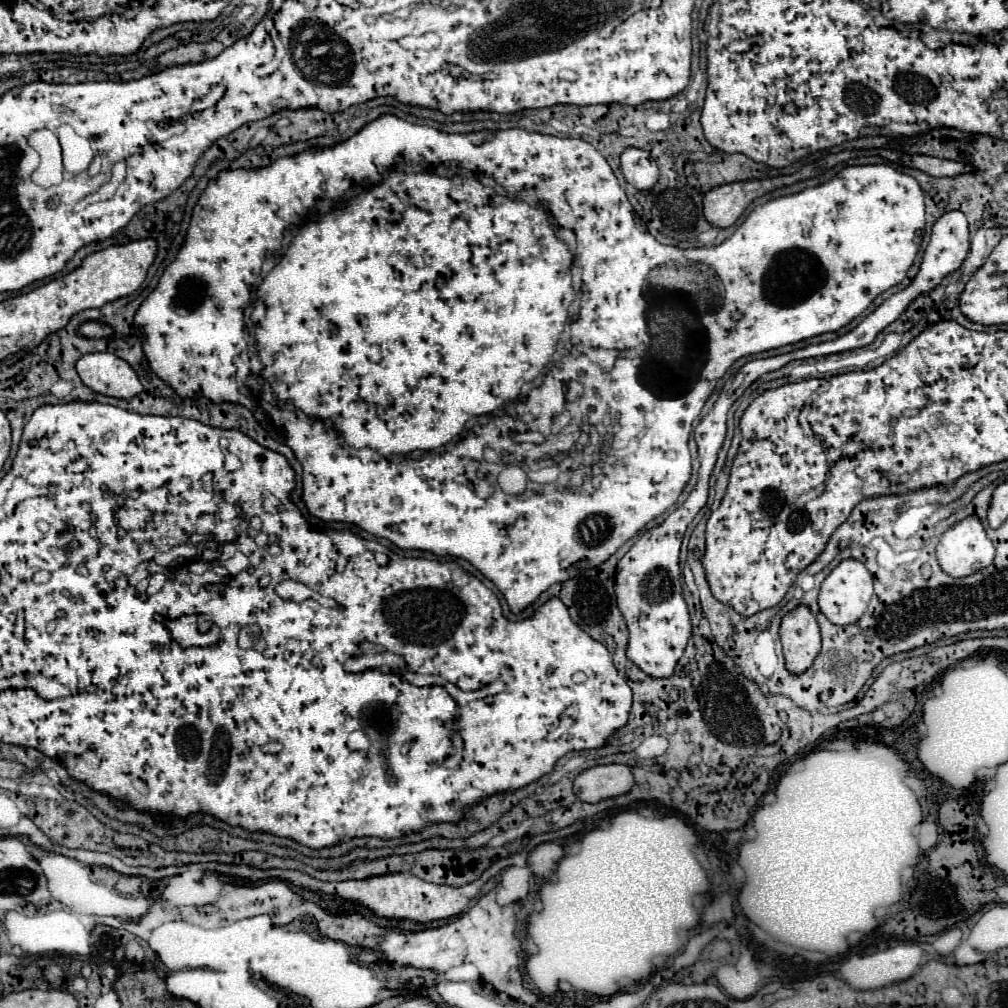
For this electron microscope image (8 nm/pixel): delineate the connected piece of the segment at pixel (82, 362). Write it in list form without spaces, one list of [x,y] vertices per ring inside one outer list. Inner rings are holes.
[[[109,352],[81,356],[77,362],[77,372],[93,392],[105,396],[133,398],[143,390],[131,364]]]

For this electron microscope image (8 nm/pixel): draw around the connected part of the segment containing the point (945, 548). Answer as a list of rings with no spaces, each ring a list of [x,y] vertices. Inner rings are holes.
[[[969,516],[949,528],[937,544],[937,560],[945,574],[953,578],[969,576],[993,562],[995,548],[981,522]]]

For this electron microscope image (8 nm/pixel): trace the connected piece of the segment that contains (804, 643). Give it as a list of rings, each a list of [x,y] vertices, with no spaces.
[[[797,606],[783,616],[779,630],[789,672],[805,672],[821,650],[819,624],[807,606]]]

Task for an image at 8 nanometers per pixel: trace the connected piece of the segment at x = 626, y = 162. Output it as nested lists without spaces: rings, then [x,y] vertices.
[[[627,148],[621,154],[621,170],[625,174],[625,180],[637,190],[653,188],[659,178],[655,160],[641,148]]]

